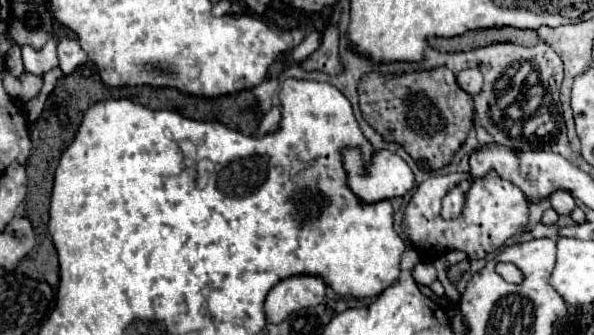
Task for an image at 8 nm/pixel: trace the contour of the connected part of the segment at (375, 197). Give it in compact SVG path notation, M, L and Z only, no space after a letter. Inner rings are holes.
M345 147L345 151L341 151L341 155L343 155L343 169L347 173L349 189L357 195L357 199L361 199L361 203L377 203L383 199L403 197L415 185L413 171L409 169L409 165L399 155L395 155L387 149L375 151L371 155L369 163L363 161L363 155L357 147Z

